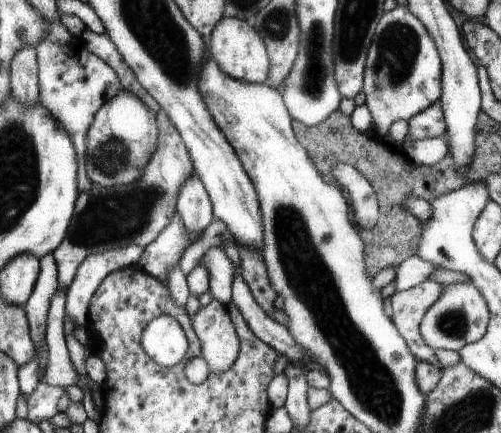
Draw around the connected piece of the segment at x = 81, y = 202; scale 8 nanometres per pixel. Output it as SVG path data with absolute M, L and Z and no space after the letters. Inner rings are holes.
M161 109L159 113L155 113L155 117L159 131L155 151L151 151L151 159L147 161L135 183L117 187L93 185L89 191L79 193L75 201L75 215L69 223L67 235L63 243L53 251L57 263L55 293L63 293L73 283L79 265L89 255L99 255L113 249L125 249L129 245L139 245L145 249L159 237L159 233L175 217L179 191L187 183L187 179L195 175L195 169L191 163L191 155L187 155L187 147L183 145L183 139L179 131L175 131L171 119L167 119L167 115Z

